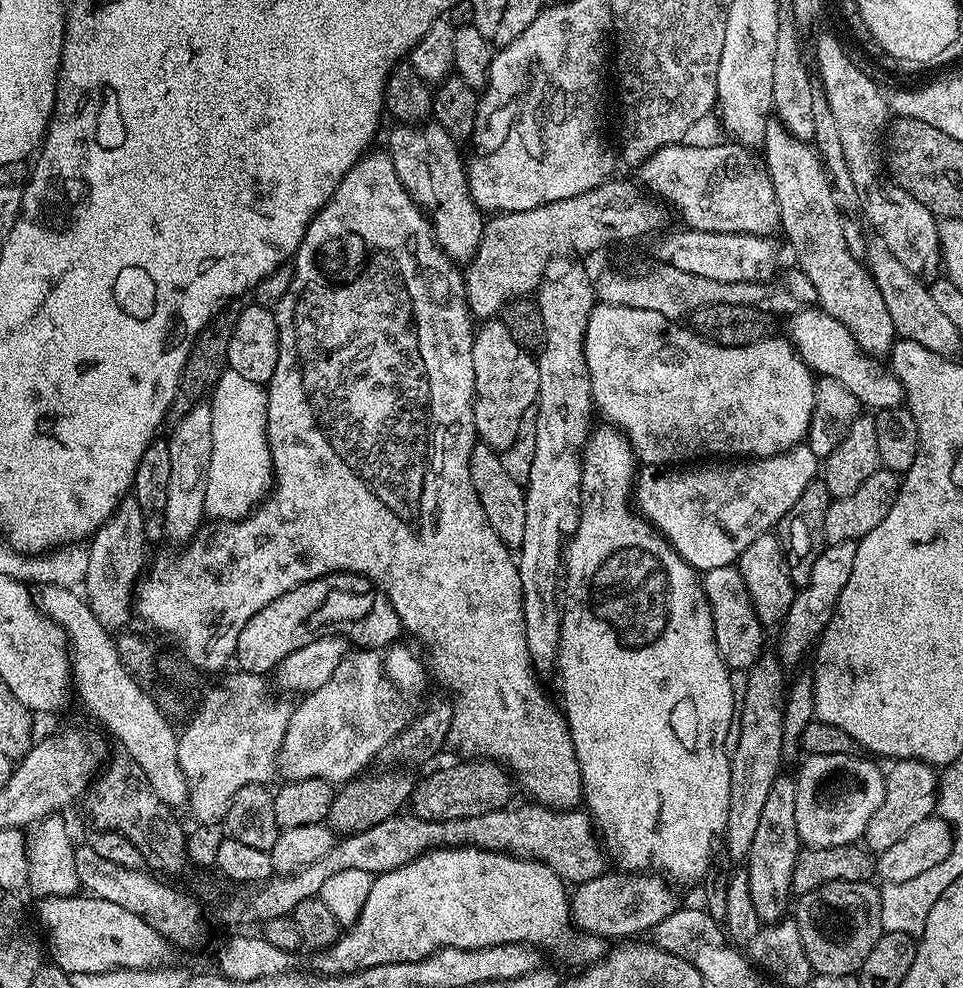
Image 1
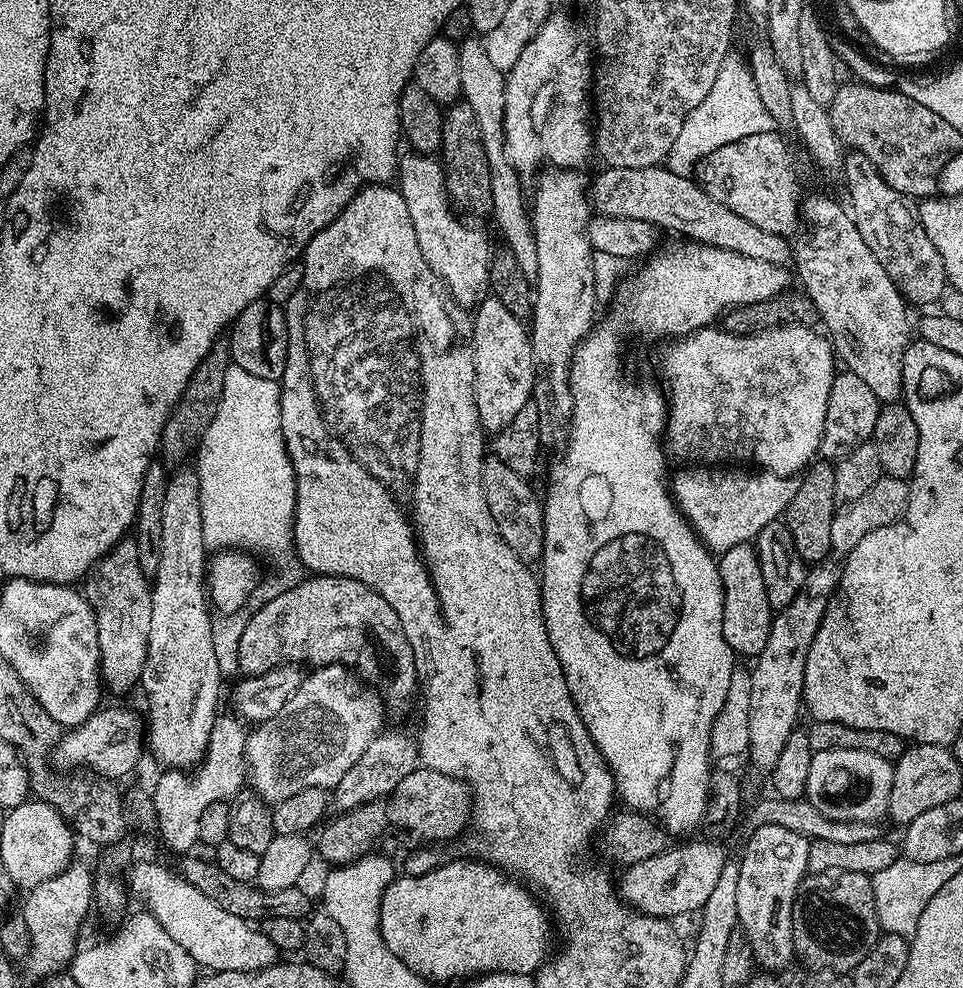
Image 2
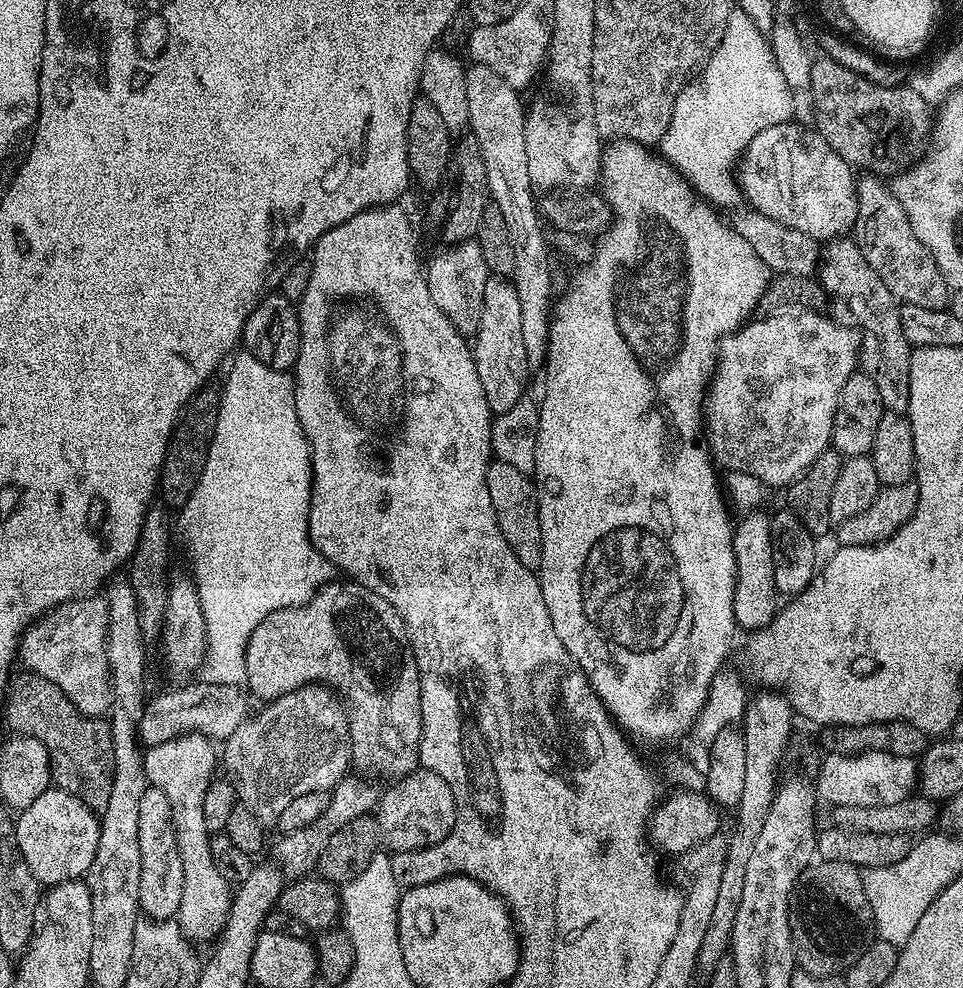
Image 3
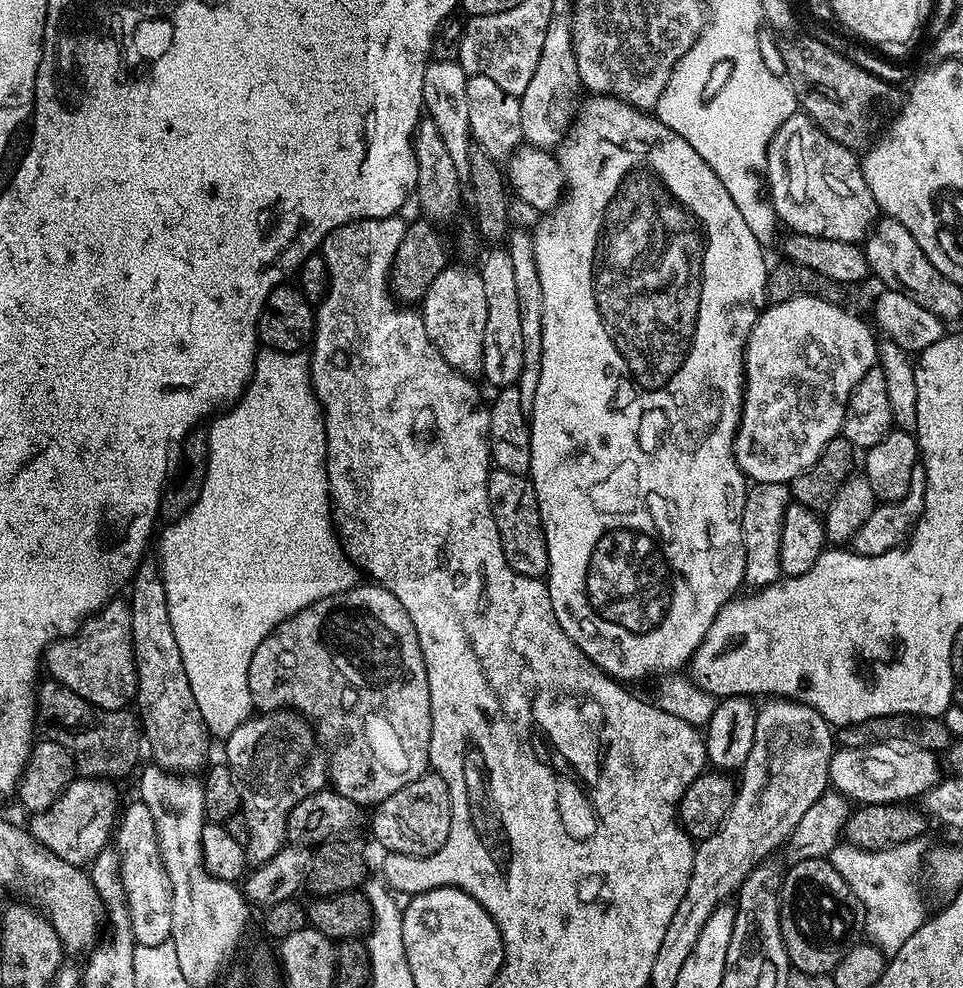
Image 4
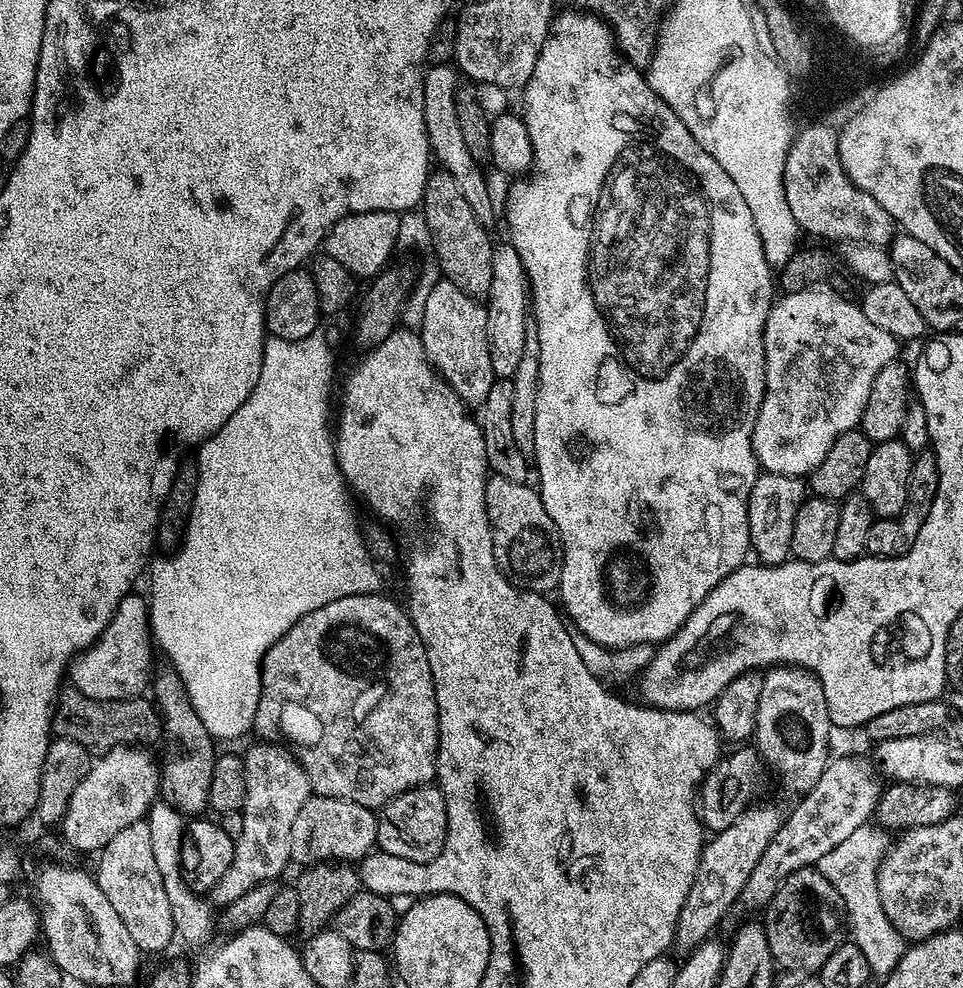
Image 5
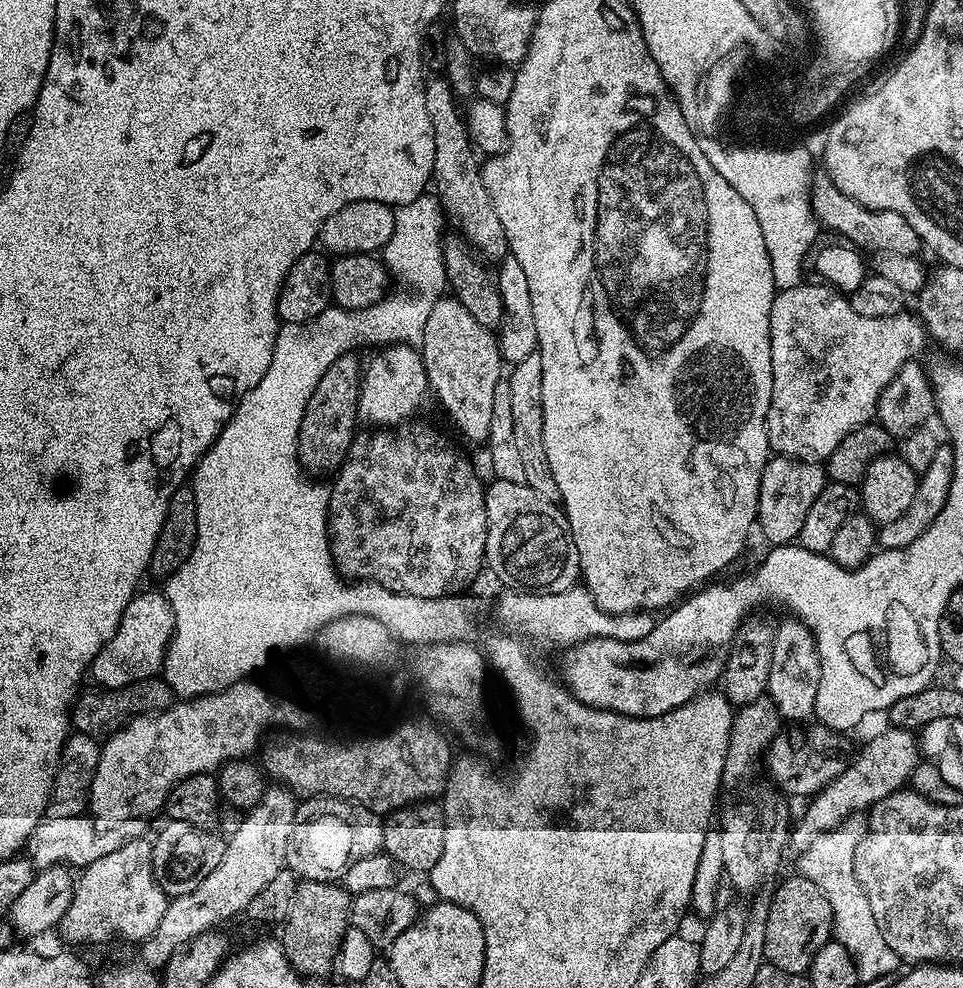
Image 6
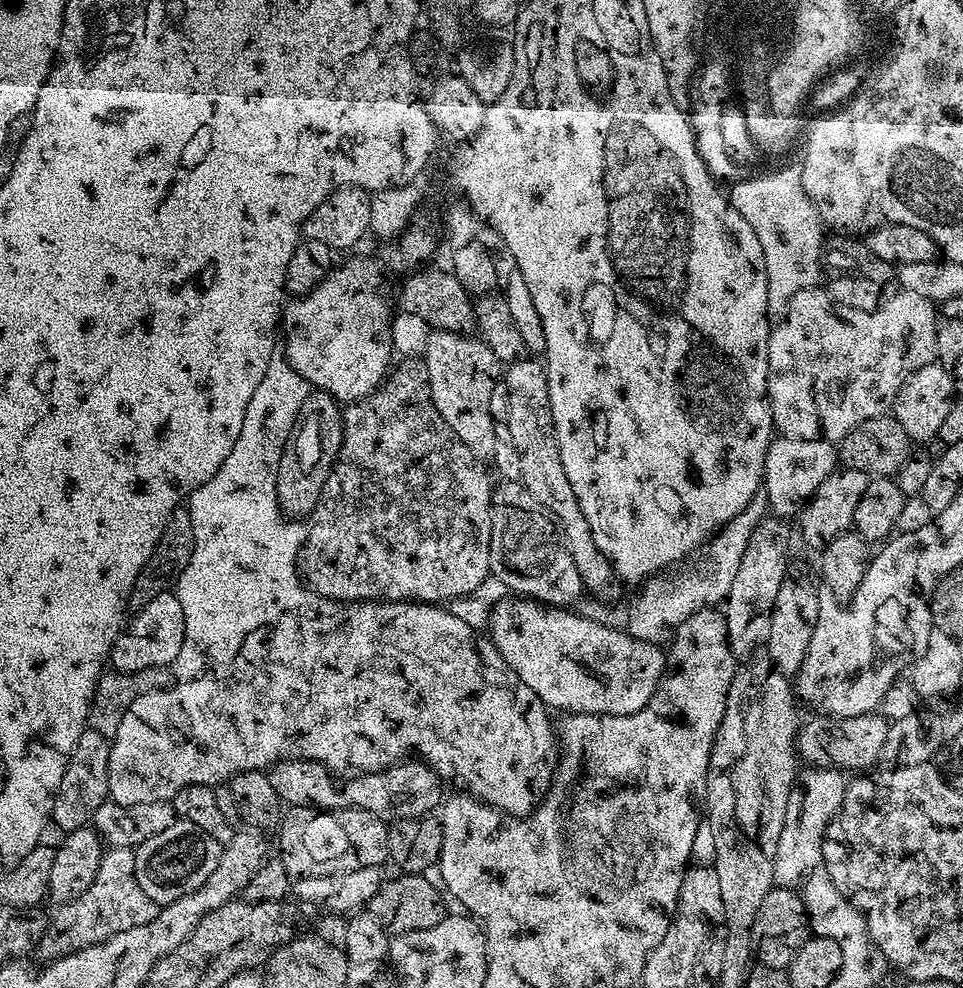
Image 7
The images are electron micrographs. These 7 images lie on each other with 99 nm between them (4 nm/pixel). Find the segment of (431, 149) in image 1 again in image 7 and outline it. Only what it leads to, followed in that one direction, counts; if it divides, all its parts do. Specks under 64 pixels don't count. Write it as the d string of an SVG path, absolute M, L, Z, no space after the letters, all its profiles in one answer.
M433 331L422 363L428 373L432 401L446 426L450 426L462 446L466 446L480 461L491 461L496 445L496 424L490 414L490 394L498 382L498 364L494 354L475 335Z

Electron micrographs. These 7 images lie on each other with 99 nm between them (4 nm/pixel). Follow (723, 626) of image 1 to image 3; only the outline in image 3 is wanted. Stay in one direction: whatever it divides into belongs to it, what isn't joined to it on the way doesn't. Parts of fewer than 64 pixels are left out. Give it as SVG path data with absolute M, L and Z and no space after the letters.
M753 510L735 525L732 533L736 559L736 585L734 586L734 618L741 629L766 628L776 617L778 593L774 582L774 554L772 553L772 521L764 510Z

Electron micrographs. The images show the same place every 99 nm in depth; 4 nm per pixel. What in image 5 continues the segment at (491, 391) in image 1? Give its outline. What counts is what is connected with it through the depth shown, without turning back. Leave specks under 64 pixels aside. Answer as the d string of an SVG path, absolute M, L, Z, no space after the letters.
M510 242L497 243L493 247L490 267L491 283L486 297L490 366L496 377L510 378L514 370L518 370L518 362L522 359L522 350L526 346L526 322L530 319L528 275L522 266L522 258L518 258L518 250L514 250Z

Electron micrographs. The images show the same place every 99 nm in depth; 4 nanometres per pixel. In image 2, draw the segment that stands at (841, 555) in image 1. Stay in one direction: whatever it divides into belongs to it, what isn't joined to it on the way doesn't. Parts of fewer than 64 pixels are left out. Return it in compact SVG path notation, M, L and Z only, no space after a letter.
M821 560L808 568L802 590L794 594L794 602L773 615L770 638L766 638L766 650L755 657L753 664L756 665L750 668L749 744L746 756L764 774L771 773L772 767L778 762L778 754L782 754L782 746L786 746L786 738L797 731L796 719L800 712L802 716L806 658L810 654L814 634L818 634L818 626L840 584L841 565L835 564L834 560Z

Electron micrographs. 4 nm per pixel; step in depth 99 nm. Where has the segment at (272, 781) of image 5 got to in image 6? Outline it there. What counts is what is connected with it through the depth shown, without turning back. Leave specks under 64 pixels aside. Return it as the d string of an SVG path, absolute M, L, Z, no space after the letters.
M283 786L265 787L262 798L253 808L247 809L239 831L227 837L222 862L190 890L190 894L173 896L166 906L166 914L162 914L162 922L158 922L158 930L139 945L139 959L153 969L163 969L164 963L186 942L190 942L198 934L219 929L220 924L227 922L231 916L247 913L250 901L265 886L285 871L286 842L290 838L290 830L294 822L294 814L298 800L293 793Z

